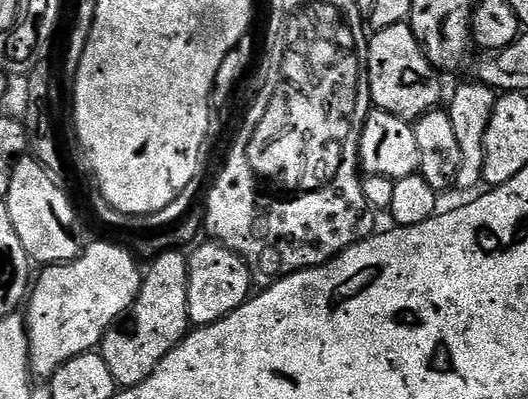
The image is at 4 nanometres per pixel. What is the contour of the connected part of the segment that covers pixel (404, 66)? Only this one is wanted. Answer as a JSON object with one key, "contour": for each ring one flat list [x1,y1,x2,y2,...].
{"contour":[[408,22,376,31,367,42,367,81,372,105,406,120,416,120,441,102,441,78,424,49,417,43]]}

